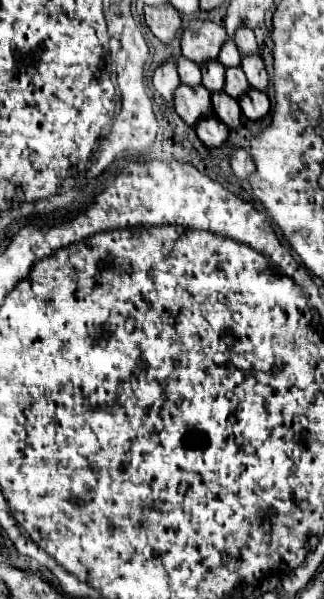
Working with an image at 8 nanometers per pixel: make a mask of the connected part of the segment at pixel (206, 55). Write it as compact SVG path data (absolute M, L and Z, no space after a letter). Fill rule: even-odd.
M191 20L181 36L181 52L197 64L219 56L221 44L227 40L223 26L211 20Z

